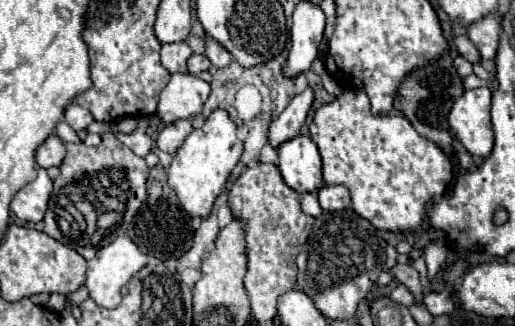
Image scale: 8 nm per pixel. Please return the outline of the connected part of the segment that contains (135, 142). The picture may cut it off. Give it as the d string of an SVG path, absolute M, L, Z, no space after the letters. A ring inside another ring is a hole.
M141 117L139 119L141 121L141 125L139 125L139 129L137 129L137 133L131 133L131 135L125 135L125 133L119 133L119 131L115 131L115 137L121 141L121 143L125 143L125 145L129 145L139 157L145 157L149 151L151 151L151 137L147 135L147 125L149 125L149 117Z

